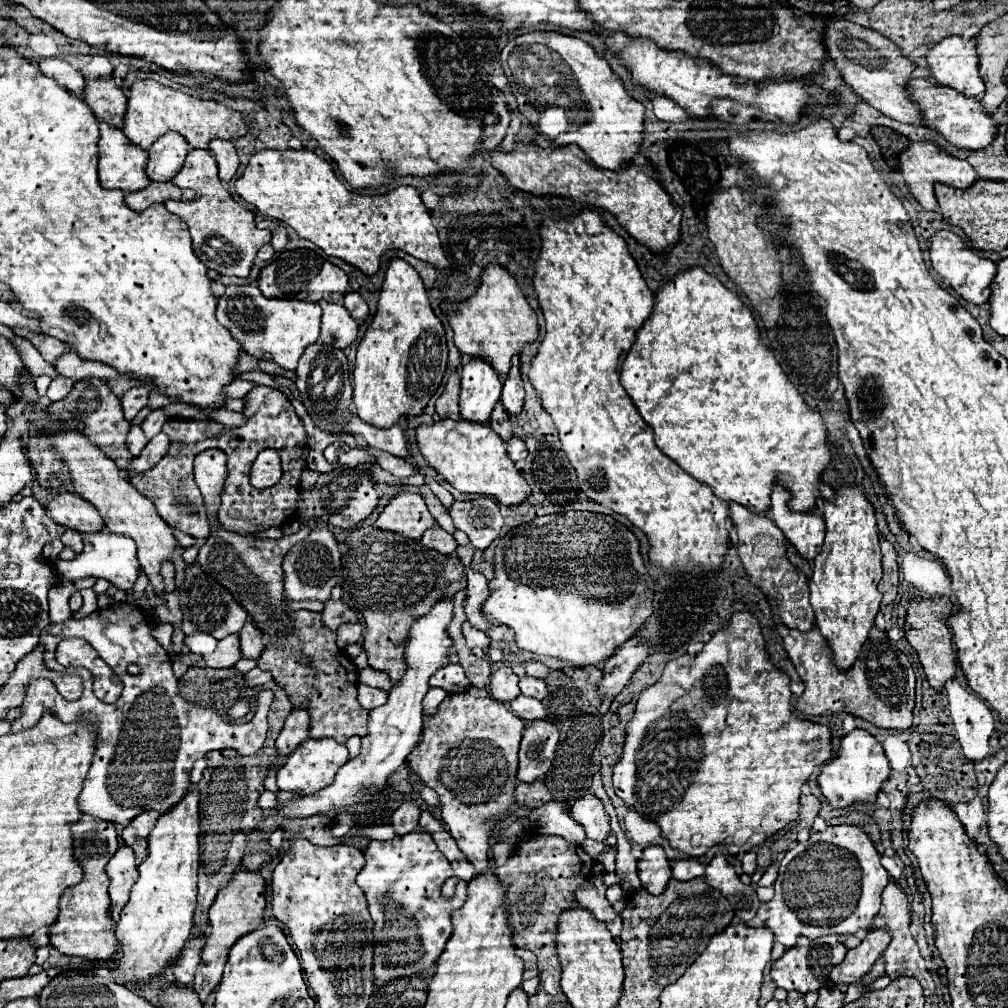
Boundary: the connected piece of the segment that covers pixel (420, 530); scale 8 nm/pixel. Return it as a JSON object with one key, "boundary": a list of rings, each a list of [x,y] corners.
{"boundary":[[[400,492],[386,504],[376,520],[376,526],[384,532],[394,532],[408,540],[418,540],[428,528],[436,526],[436,522],[420,494]]]}

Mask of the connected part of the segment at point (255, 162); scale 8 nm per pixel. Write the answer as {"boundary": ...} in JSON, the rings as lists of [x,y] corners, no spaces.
{"boundary":[[[262,150],[250,158],[234,186],[260,214],[284,222],[300,238],[322,248],[326,256],[340,258],[366,276],[376,274],[380,258],[394,248],[432,264],[436,270],[448,268],[438,230],[418,190],[412,186],[400,186],[384,196],[350,192],[336,178],[332,166],[310,150]]]}

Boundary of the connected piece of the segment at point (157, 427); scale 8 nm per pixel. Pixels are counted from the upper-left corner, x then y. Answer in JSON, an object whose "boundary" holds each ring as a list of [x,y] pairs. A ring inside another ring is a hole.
{"boundary":[[[154,410],[154,412],[150,412],[150,414],[146,416],[146,420],[140,424],[140,428],[144,430],[146,438],[150,440],[152,436],[156,436],[156,434],[162,430],[162,426],[164,426],[166,420],[168,420],[168,418],[164,416],[162,410]]]}

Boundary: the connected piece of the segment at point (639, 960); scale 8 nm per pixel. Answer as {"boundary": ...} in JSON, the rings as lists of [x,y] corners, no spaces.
{"boundary":[[[694,878],[690,882],[670,880],[660,896],[652,896],[646,890],[630,896],[628,906],[622,912],[624,928],[620,934],[626,990],[632,984],[666,986],[680,978],[706,950],[710,938],[724,932],[732,918],[734,914],[728,900],[722,894],[716,894],[716,890],[708,890],[708,886],[704,886],[704,878]]]}

